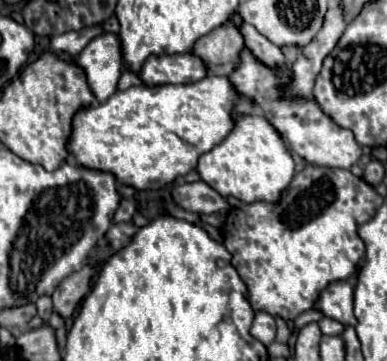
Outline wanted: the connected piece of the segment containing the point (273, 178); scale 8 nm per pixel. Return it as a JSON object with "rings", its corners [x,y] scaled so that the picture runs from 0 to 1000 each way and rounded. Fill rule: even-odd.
{"rings":[[[607,316],[607,332],[612,332],[612,343],[607,343],[602,366],[571,399],[561,399],[545,421],[535,421],[514,438],[509,476],[514,476],[519,499],[535,504],[550,526],[561,526],[576,548],[607,543],[612,554],[638,560],[638,565],[643,560],[700,560],[705,565],[726,548],[726,532],[747,515],[747,504],[757,499],[757,482],[762,482],[762,449],[757,449],[752,416],[747,416],[742,393],[731,388],[731,377],[700,349],[700,338],[685,321]]]}

